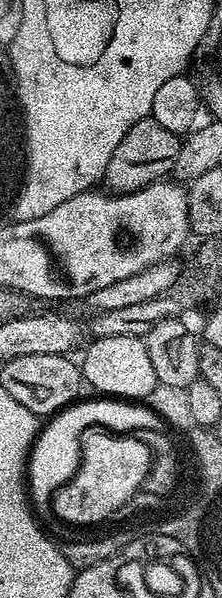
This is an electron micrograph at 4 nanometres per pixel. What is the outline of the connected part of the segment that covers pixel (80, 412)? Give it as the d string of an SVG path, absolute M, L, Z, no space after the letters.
M121 398L94 399L98 400L82 400L56 412L41 427L27 461L28 492L35 515L42 526L62 542L75 540L78 534L73 527L67 526L51 511L53 495L60 485L66 484L74 476L81 460L81 440L86 432L101 428L116 434L128 434L140 429L162 430L164 426L162 417L146 404Z

